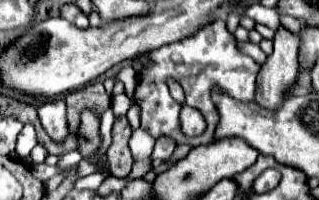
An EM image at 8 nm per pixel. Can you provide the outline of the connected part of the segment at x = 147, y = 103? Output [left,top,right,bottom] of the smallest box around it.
[133,19,261,147]

